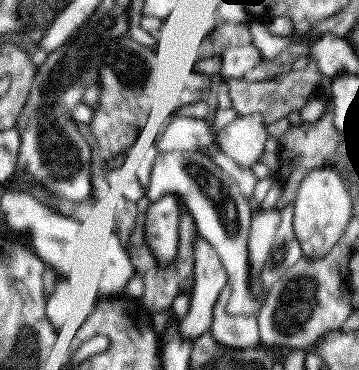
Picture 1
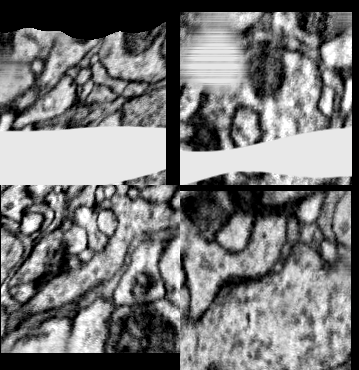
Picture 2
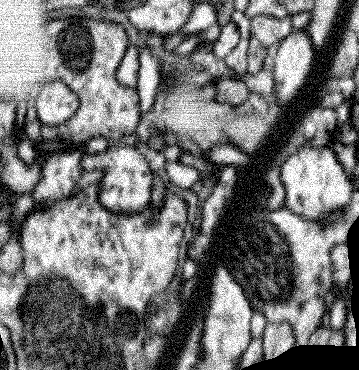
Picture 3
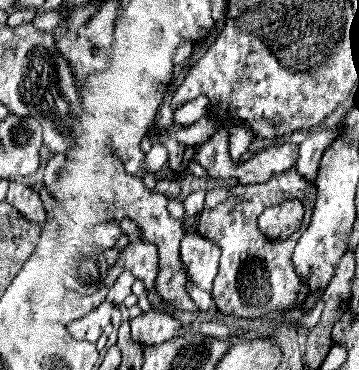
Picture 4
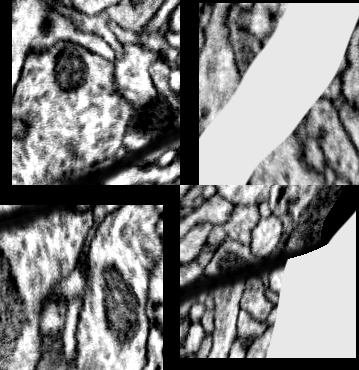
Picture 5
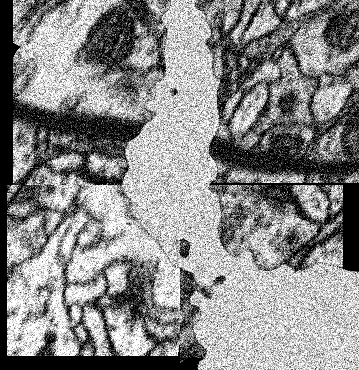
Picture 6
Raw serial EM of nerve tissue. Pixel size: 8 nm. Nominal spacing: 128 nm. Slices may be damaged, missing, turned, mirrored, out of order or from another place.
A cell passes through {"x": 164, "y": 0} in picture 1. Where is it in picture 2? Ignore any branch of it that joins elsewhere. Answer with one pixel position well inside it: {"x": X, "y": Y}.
{"x": 55, "y": 103}

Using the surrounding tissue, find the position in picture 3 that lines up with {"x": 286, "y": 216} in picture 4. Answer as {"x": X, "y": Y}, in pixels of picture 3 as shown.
{"x": 50, "y": 119}

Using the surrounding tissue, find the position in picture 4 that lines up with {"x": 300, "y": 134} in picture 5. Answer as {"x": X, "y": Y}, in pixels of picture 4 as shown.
{"x": 47, "y": 61}

